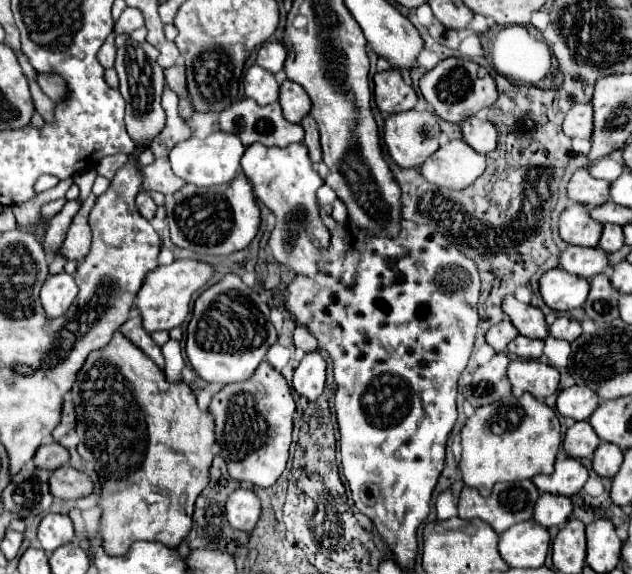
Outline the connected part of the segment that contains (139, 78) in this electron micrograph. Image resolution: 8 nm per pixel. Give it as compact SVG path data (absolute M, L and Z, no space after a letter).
M132 43L132 49L118 49L116 65L114 65L120 77L120 93L126 99L126 129L138 149L146 149L166 125L164 109L160 105L160 97L164 89L164 73L156 63L156 57L158 51L152 45Z

